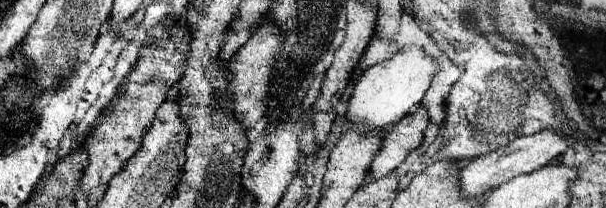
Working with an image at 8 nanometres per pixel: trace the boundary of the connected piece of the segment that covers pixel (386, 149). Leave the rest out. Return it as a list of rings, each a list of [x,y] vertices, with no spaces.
[[[418,108],[414,110],[414,114],[408,114],[406,118],[402,118],[398,126],[390,126],[390,130],[386,130],[382,138],[380,150],[372,160],[372,166],[364,182],[376,182],[388,176],[394,168],[398,168],[406,160],[408,152],[420,146],[426,122],[428,122],[426,110]]]

